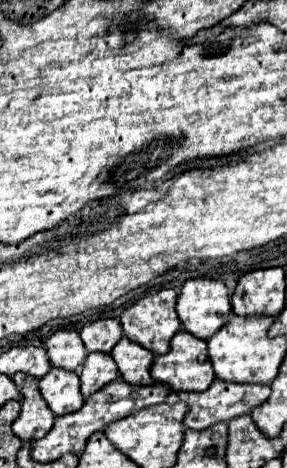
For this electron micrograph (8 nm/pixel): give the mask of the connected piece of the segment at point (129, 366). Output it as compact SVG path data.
M122 338L114 346L114 352L110 352L110 356L118 364L120 378L126 380L128 384L140 384L140 386L154 384L150 376L154 354L150 350L142 348L136 342L130 342L128 338Z

